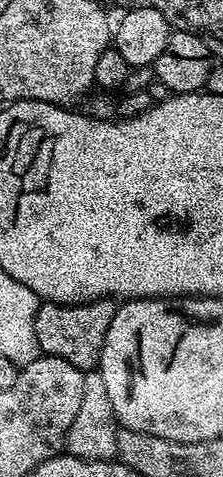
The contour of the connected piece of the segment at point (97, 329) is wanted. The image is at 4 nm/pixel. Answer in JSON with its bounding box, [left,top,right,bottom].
[35,298,118,372]

